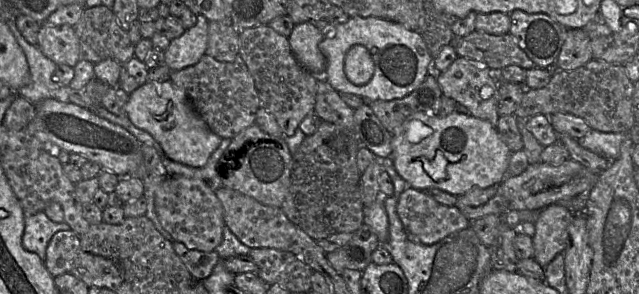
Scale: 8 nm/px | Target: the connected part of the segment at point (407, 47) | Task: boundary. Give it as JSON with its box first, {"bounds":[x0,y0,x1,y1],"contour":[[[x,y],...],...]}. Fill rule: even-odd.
{"bounds":[319,17,432,101],"contour":[[[350,17],[325,35],[319,43],[319,50],[326,59],[324,78],[338,93],[358,95],[366,101],[390,101],[403,98],[424,81],[432,71],[431,56],[422,36],[417,31],[405,28],[399,23],[377,17]],[[353,45],[362,45],[370,52],[374,62],[374,74],[365,85],[351,83],[344,72],[344,58]]]}

